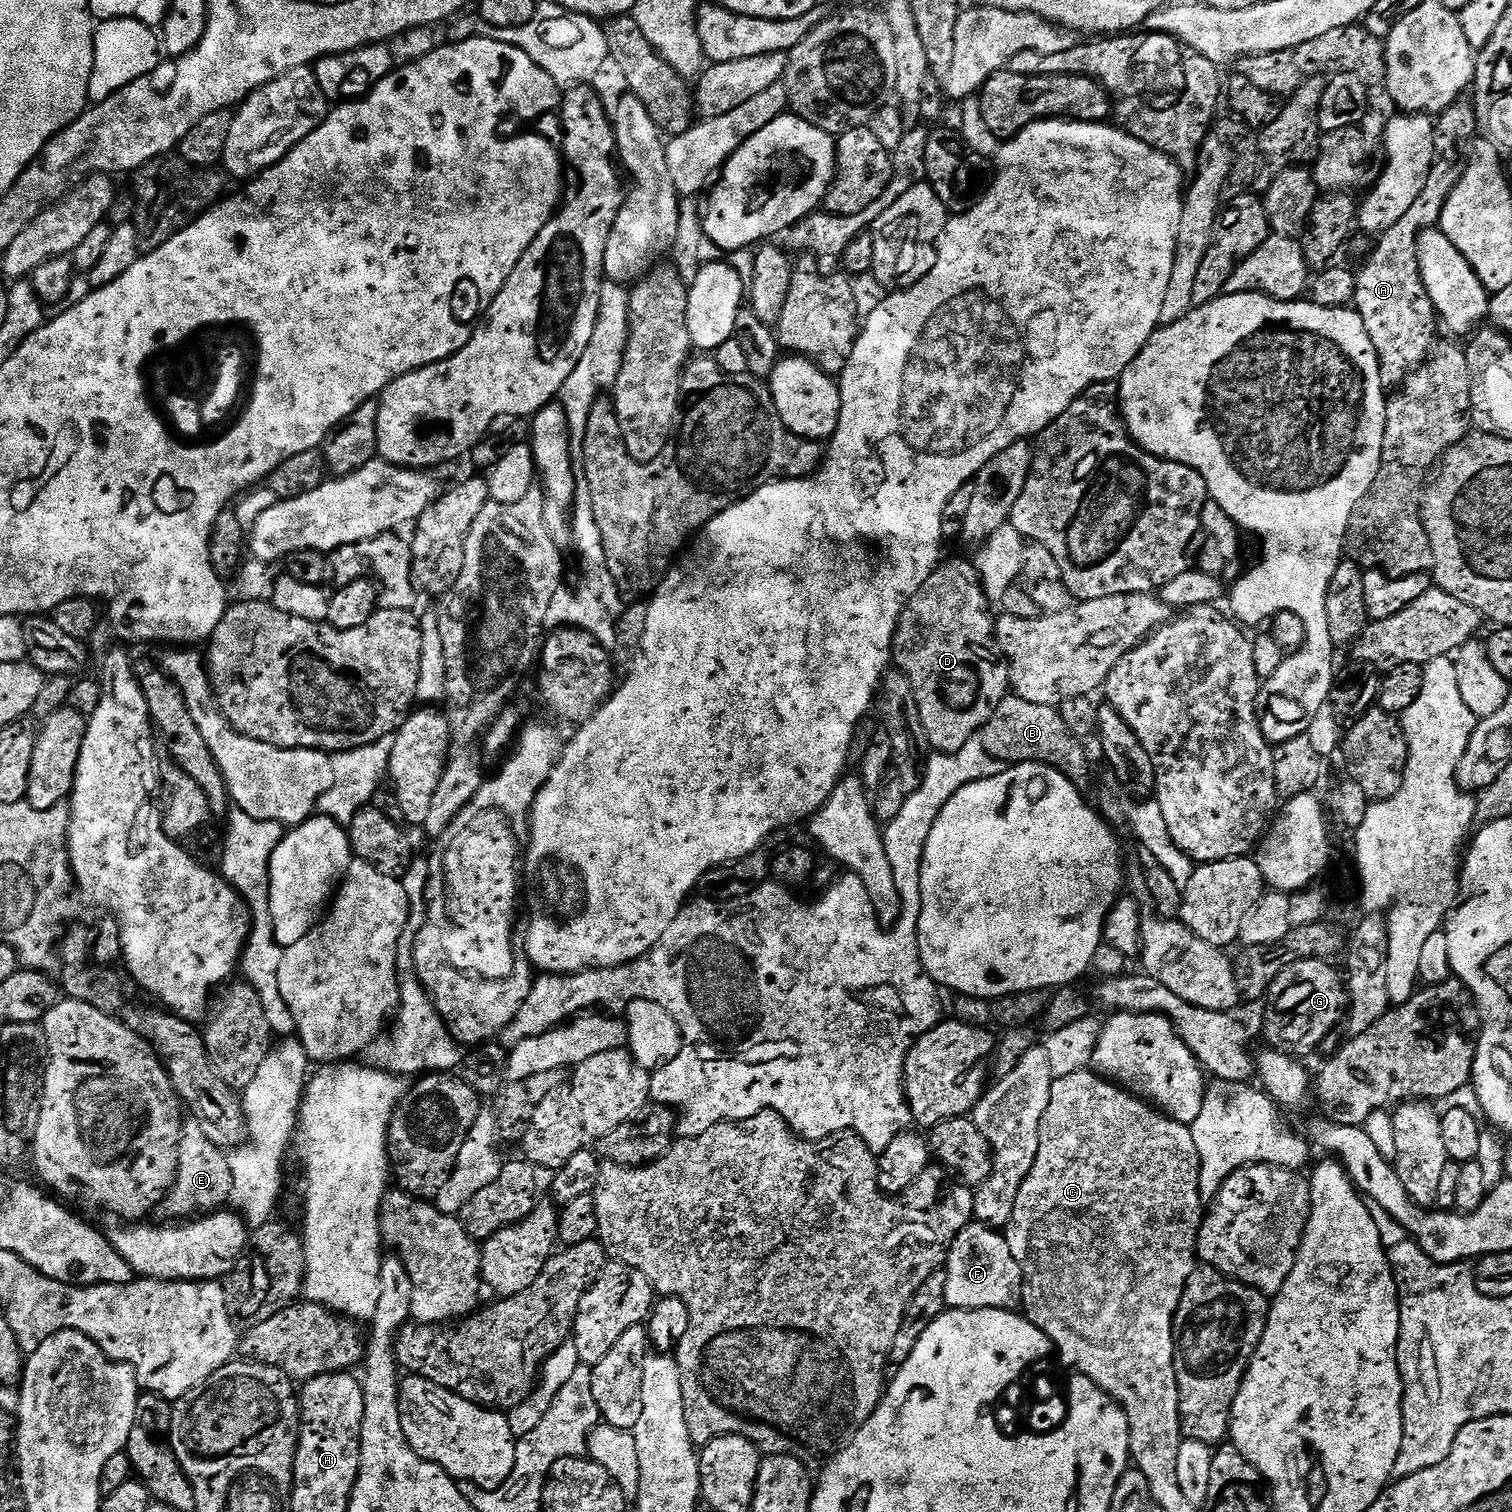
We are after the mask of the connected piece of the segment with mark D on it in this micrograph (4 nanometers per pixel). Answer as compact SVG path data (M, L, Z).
M971 559L947 560L937 564L930 578L922 582L922 590L910 598L892 639L892 660L895 667L910 678L924 727L923 739L927 747L937 753L962 750L962 746L979 733L990 714L994 714L994 710L998 710L1000 703L1010 694L1008 659L996 641L996 620L992 616L994 608L983 590L979 572Z

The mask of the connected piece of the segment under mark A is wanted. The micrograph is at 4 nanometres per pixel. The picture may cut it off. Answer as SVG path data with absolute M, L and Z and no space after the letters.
M1461 98L1445 112L1439 113L1438 119L1435 121L1436 162L1430 170L1430 178L1426 178L1426 186L1422 190L1418 202L1414 202L1414 206L1410 206L1410 210L1406 210L1406 214L1402 218L1398 218L1398 222L1394 226L1390 226L1390 230L1379 233L1377 240L1380 241L1377 242L1372 257L1365 262L1364 269L1356 272L1354 311L1362 317L1368 333L1376 342L1380 353L1380 372L1385 378L1409 376L1433 355L1434 349L1437 347L1435 344L1438 315L1419 270L1418 240L1420 232L1439 225L1440 215L1443 213L1452 191L1455 190L1456 184L1464 177L1464 170L1472 155L1472 146L1478 139L1478 133L1476 133L1476 128L1478 132L1478 112L1469 101L1469 105L1466 101L1467 99Z

